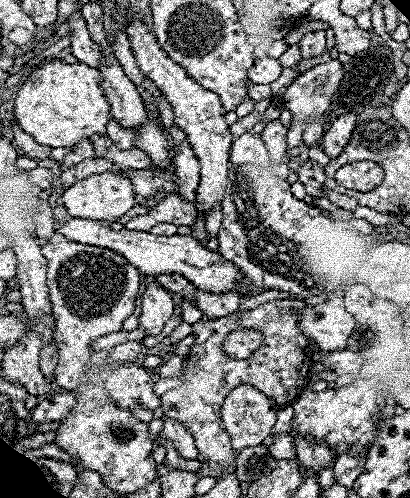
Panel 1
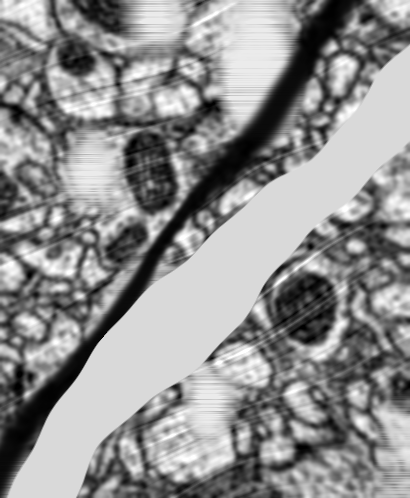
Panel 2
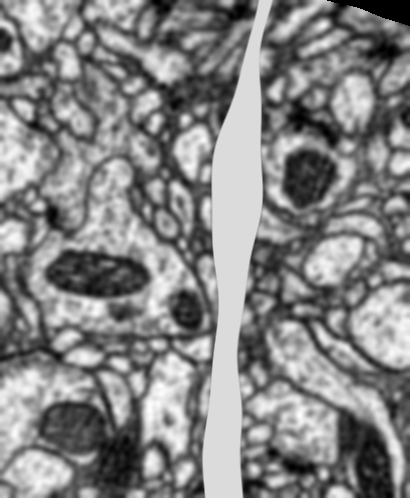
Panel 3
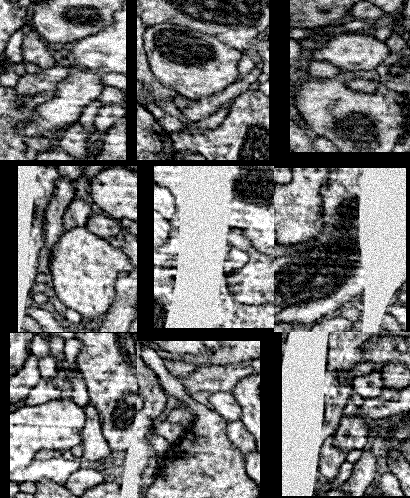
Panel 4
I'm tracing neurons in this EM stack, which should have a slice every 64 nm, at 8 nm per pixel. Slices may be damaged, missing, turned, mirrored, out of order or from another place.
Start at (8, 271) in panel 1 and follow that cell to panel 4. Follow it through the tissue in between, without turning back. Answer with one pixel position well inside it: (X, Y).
(225, 404)

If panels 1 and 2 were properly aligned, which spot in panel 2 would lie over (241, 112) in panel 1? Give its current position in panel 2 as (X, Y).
(73, 308)

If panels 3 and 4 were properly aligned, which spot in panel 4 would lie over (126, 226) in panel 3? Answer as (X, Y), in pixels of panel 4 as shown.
(357, 345)

